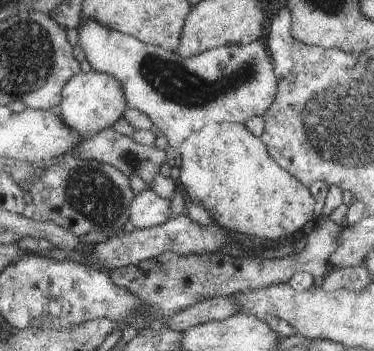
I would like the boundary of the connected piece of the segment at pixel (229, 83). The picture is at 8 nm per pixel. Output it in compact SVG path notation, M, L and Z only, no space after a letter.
M94 19L79 22L75 29L77 43L82 48L91 70L108 73L120 80L127 108L144 112L151 124L165 136L170 150L174 150L191 132L196 132L205 124L243 124L250 116L262 116L273 103L275 92L278 91L278 78L272 74L270 58L264 52L264 44L259 40L245 45L222 45L184 58L162 47L146 44L137 37L107 29Z

